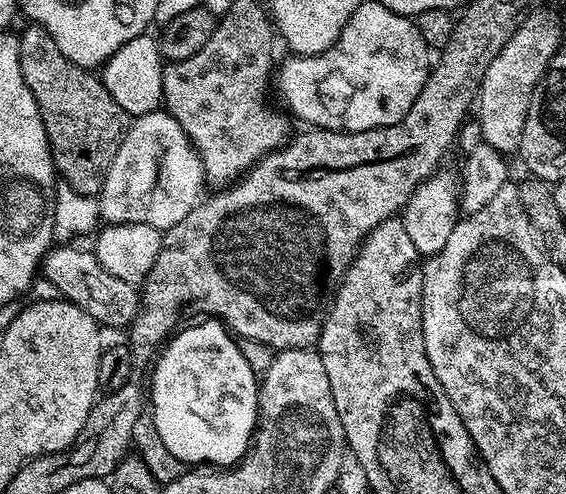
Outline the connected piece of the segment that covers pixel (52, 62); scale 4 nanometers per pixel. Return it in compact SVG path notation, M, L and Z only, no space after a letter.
M28 27L28 30L22 33L22 41L26 46L26 59L20 63L22 75L40 108L48 132L48 141L52 145L52 161L56 164L57 174L74 191L84 196L96 197L104 185L106 171L110 171L110 163L118 147L129 131L128 113L122 111L118 103L114 103L110 91L106 91L103 80L95 72L83 69L81 65L75 65L73 61L66 59L66 55L62 55L62 51L58 51L58 43L50 39L45 29Z

